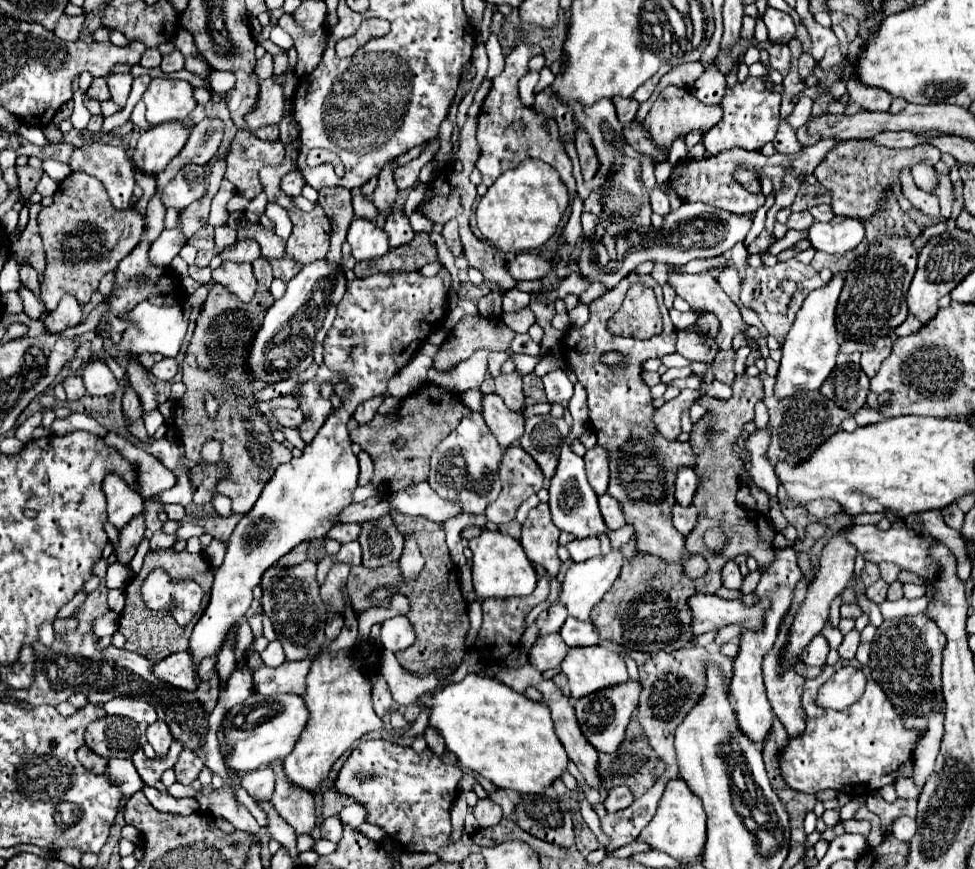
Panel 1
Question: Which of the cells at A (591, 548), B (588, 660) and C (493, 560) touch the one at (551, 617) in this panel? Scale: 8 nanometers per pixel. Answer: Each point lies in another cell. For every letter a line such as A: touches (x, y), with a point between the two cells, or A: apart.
A: apart
B: apart
C: apart

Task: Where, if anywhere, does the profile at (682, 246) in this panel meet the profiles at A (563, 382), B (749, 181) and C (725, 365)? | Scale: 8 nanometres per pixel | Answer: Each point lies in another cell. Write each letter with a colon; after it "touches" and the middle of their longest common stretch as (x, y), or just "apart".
A: apart
B: apart
C: apart

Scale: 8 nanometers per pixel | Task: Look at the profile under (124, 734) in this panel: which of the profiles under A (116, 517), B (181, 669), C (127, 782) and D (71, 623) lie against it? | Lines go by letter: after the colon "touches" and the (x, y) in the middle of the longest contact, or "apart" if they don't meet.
A: apart
B: apart
C: touches (119, 757)
D: apart

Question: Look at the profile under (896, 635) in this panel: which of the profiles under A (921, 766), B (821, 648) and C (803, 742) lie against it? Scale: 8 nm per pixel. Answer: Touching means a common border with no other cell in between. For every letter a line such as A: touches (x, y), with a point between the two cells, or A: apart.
A: touches (933, 712)
B: apart
C: touches (883, 691)

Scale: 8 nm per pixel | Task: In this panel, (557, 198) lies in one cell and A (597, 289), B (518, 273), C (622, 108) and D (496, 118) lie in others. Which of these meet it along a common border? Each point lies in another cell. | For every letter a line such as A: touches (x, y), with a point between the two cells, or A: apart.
A: apart
B: touches (520, 253)
C: apart
D: touches (544, 162)

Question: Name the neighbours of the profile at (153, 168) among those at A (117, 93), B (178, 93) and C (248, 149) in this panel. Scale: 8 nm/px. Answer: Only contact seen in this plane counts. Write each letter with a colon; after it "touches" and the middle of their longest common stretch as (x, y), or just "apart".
A: apart
B: touches (170, 121)
C: apart

